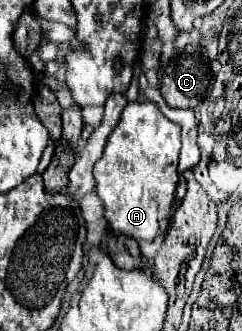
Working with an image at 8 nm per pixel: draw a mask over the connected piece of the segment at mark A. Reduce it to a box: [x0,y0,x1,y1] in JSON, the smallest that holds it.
[93,101,181,241]

